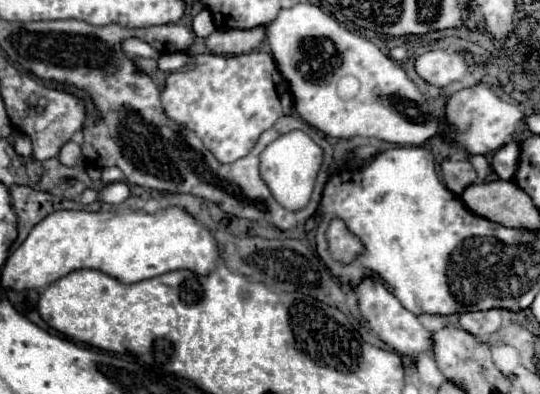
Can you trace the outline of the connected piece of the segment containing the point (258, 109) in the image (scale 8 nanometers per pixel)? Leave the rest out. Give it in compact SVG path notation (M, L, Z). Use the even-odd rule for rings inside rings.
M250 52L250 54L240 54L240 56L216 56L208 54L202 56L206 62L194 62L188 66L188 70L182 72L172 72L166 80L166 86L160 94L164 110L172 120L178 124L184 124L186 128L194 130L204 146L220 160L220 162L236 162L244 158L258 142L260 134L276 124L278 118L290 116L292 114L292 94L288 88L288 82L276 68L276 62L270 54L266 52Z

